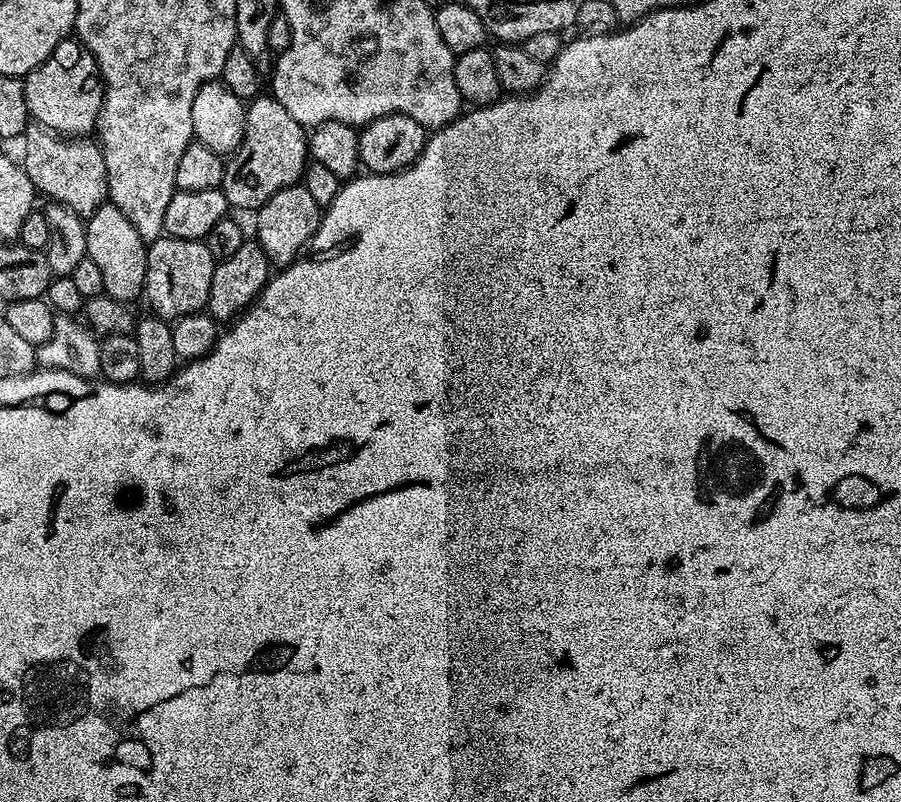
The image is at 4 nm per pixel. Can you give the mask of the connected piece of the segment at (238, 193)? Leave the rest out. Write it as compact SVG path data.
M261 94L247 105L244 114L244 137L240 147L231 153L224 161L224 182L223 189L228 199L229 205L236 208L252 208L259 210L265 202L278 190L290 187L291 184L301 183L305 168L310 163L308 155L308 132L305 125L294 122L290 118L286 106L278 102L271 94Z

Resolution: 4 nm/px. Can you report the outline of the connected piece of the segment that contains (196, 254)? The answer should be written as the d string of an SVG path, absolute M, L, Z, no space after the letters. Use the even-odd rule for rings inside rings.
M161 235L160 239L148 244L148 261L143 295L148 296L148 304L161 320L177 321L181 316L194 315L208 303L210 278L218 260L212 256L205 241L187 240Z

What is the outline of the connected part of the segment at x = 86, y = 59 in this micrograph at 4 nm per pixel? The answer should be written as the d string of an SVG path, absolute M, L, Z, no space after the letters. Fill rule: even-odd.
M69 38L58 42L54 50L38 67L23 77L24 98L28 115L37 125L53 134L63 134L68 138L84 138L96 127L96 117L104 101L104 82L100 79L100 68L94 54L90 54L79 39Z

